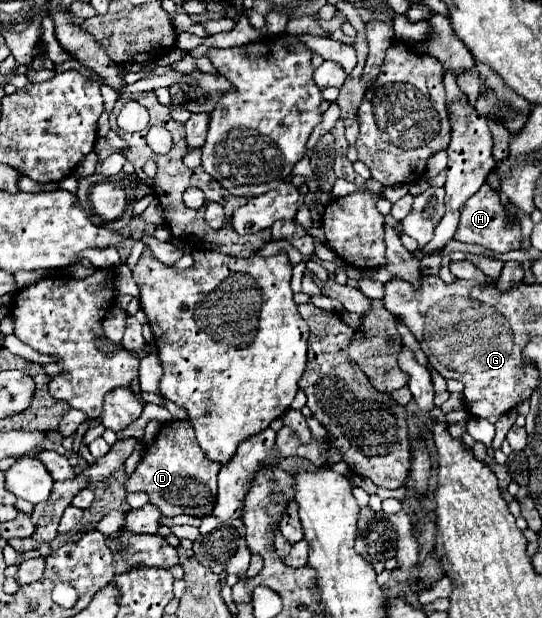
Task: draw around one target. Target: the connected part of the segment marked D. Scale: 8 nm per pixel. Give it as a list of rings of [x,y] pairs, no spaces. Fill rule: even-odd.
[[[172,420],[160,426],[158,438],[146,448],[144,458],[140,460],[136,472],[128,478],[126,490],[128,492],[146,492],[150,496],[150,502],[160,510],[162,516],[174,518],[180,514],[190,516],[208,516],[214,506],[214,494],[216,494],[216,476],[220,472],[220,466],[216,462],[208,462],[204,458],[204,452],[200,450],[192,424],[186,420]],[[196,484],[204,484],[208,492],[198,492],[194,488]]]

